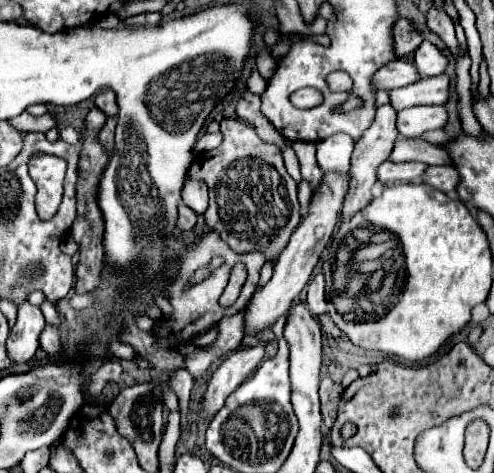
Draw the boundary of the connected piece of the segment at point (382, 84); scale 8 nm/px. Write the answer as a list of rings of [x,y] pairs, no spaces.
[[[394,59],[390,63],[386,63],[384,67],[380,67],[374,75],[372,75],[372,89],[374,91],[390,91],[396,87],[406,87],[414,81],[418,81],[418,73],[416,67],[410,61],[402,61],[402,59]]]

